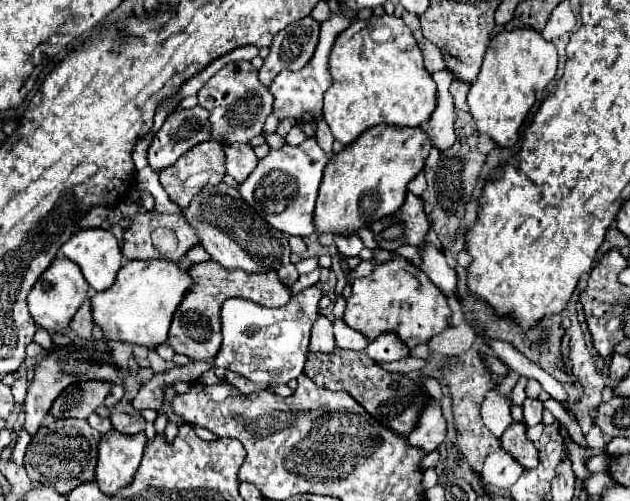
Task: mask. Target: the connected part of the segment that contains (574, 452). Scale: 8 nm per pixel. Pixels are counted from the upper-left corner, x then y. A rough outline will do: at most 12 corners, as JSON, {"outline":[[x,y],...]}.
{"outline":[[563,424],[559,432],[573,462],[573,472],[583,482],[589,478],[585,458],[604,454],[603,449],[581,448],[575,444]]}

